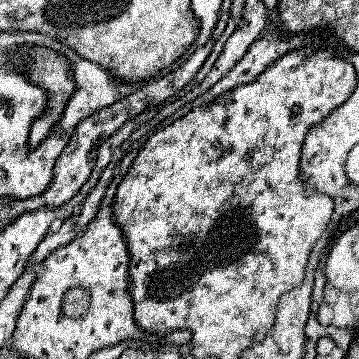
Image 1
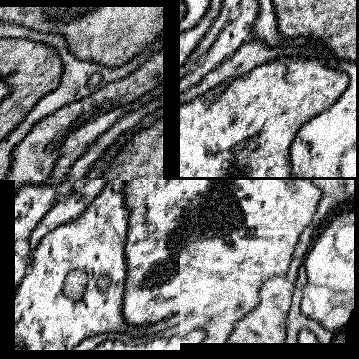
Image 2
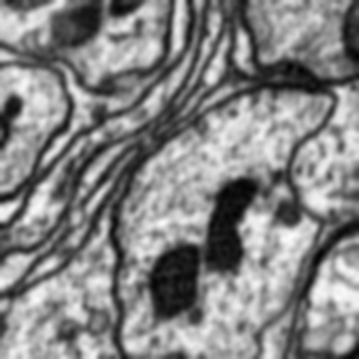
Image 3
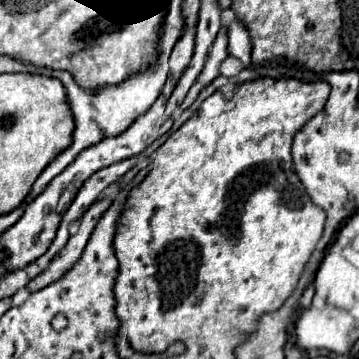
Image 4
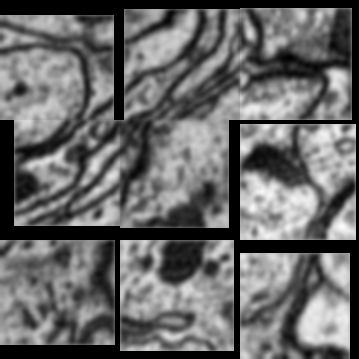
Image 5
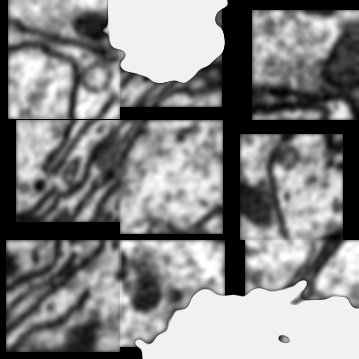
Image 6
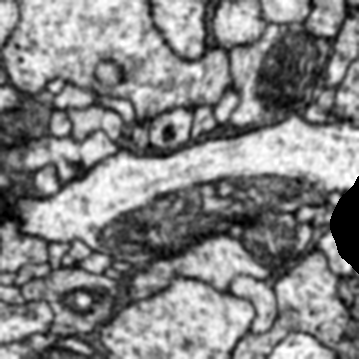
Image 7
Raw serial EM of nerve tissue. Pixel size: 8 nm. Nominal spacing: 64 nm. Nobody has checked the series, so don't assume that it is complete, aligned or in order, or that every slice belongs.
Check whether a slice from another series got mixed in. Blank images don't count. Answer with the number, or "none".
7

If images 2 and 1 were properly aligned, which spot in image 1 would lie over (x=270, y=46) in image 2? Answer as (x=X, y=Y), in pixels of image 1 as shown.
(x=273, y=50)

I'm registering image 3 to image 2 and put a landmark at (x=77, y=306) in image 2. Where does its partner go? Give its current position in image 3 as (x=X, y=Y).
(x=71, y=347)

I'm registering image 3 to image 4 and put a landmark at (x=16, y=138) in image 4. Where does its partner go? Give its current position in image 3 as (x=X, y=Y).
(x=15, y=125)

